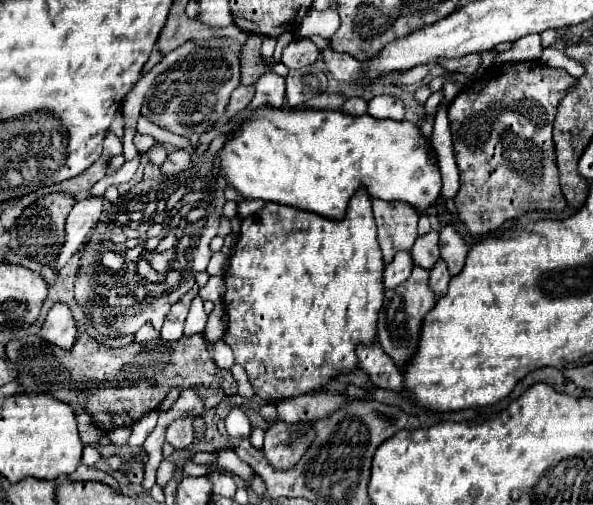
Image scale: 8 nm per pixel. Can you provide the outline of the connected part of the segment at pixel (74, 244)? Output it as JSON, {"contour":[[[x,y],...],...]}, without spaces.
{"contour":[[[85,196],[77,200],[77,204],[67,216],[65,242],[61,248],[61,254],[57,256],[57,268],[63,268],[77,250],[85,244],[85,238],[97,224],[103,208],[105,208],[103,196]]]}

